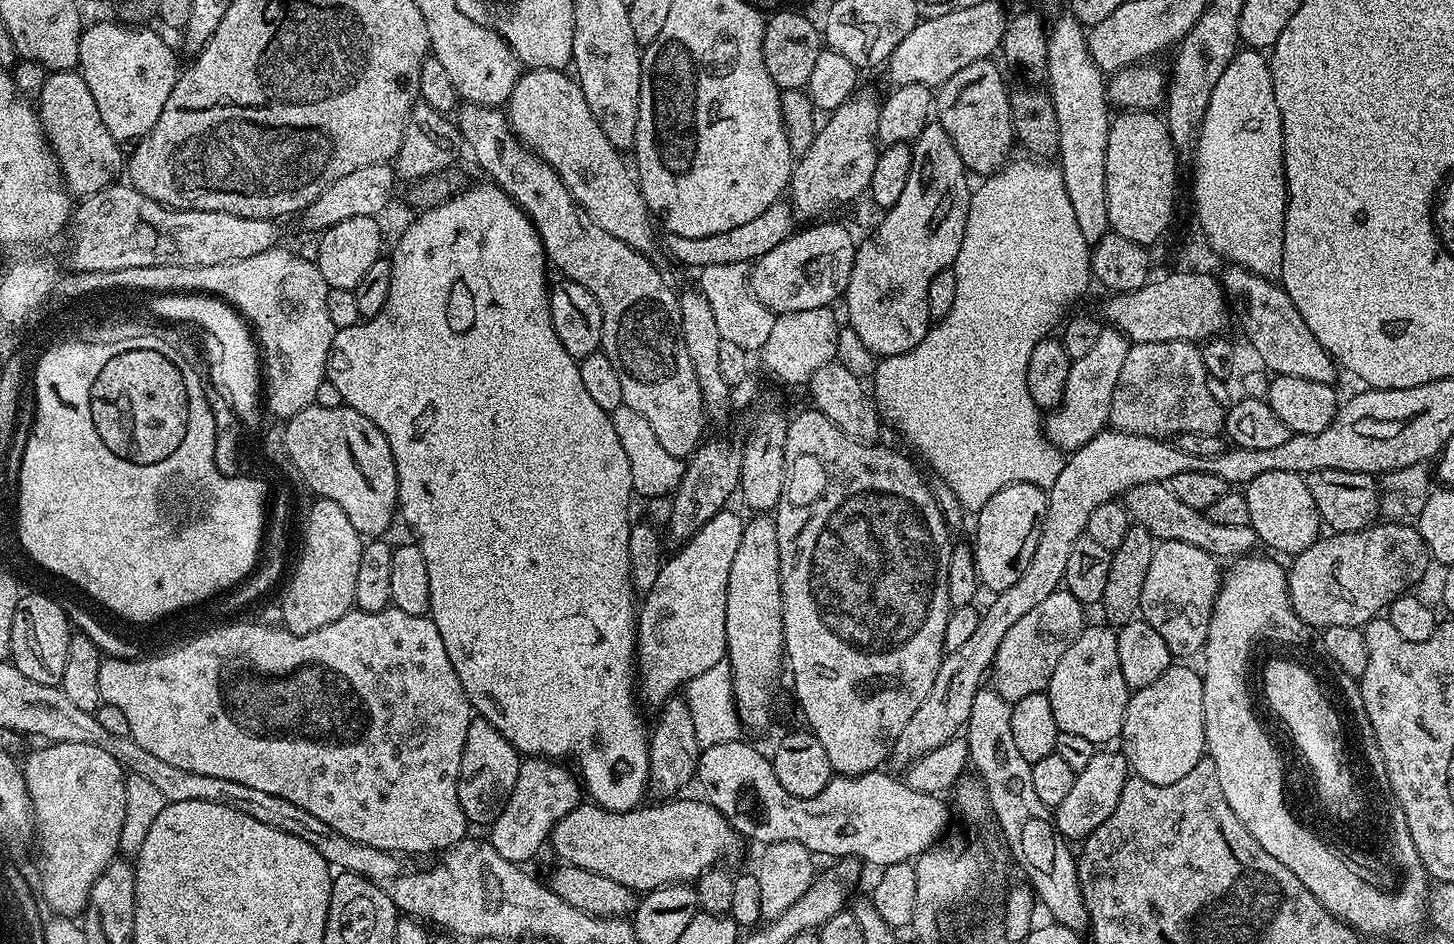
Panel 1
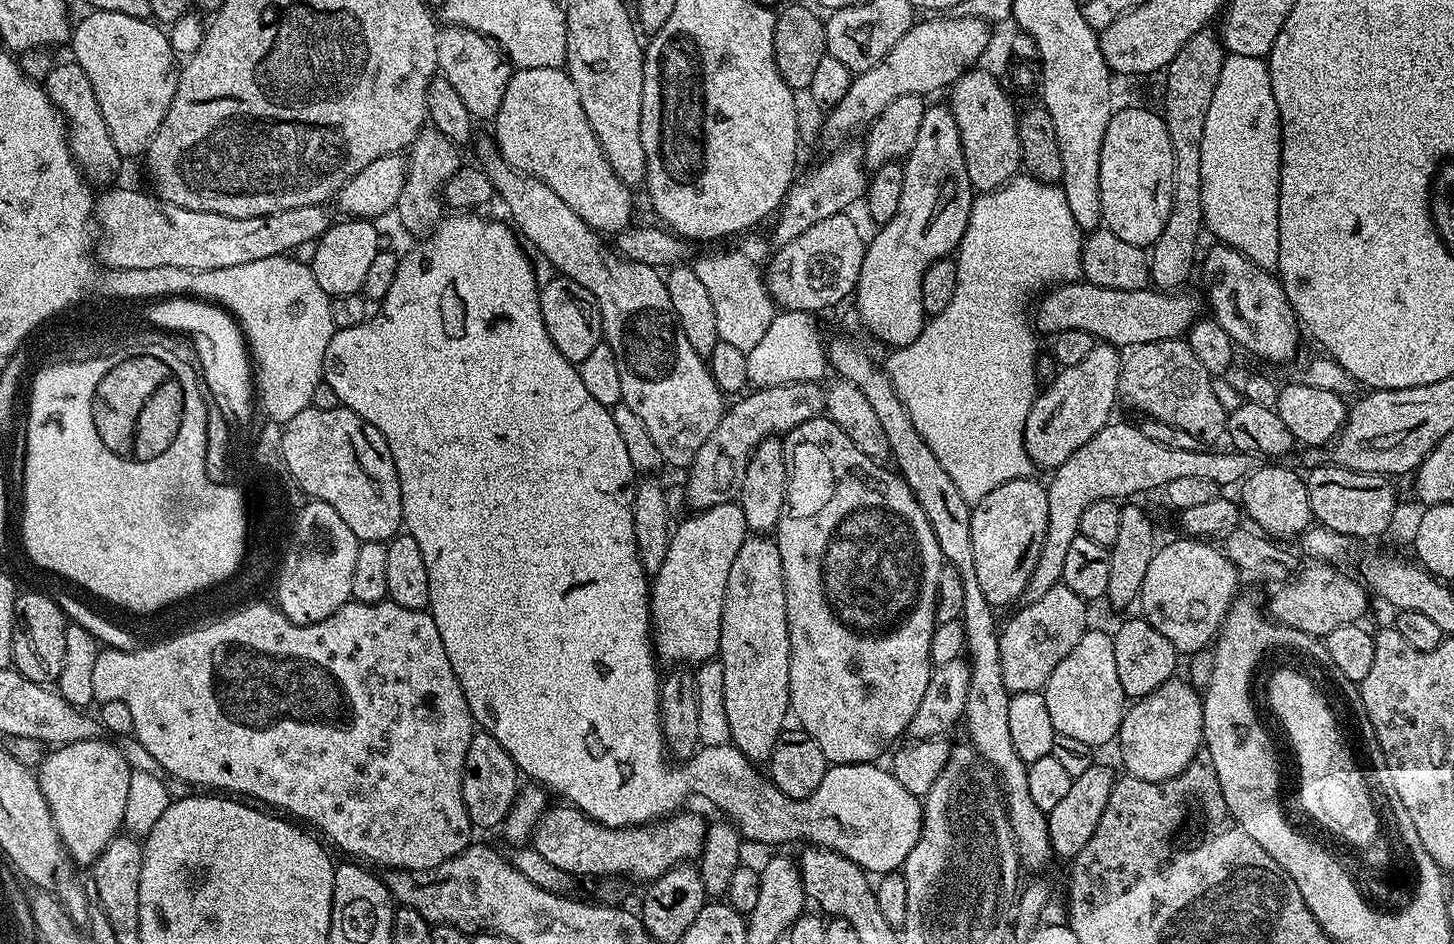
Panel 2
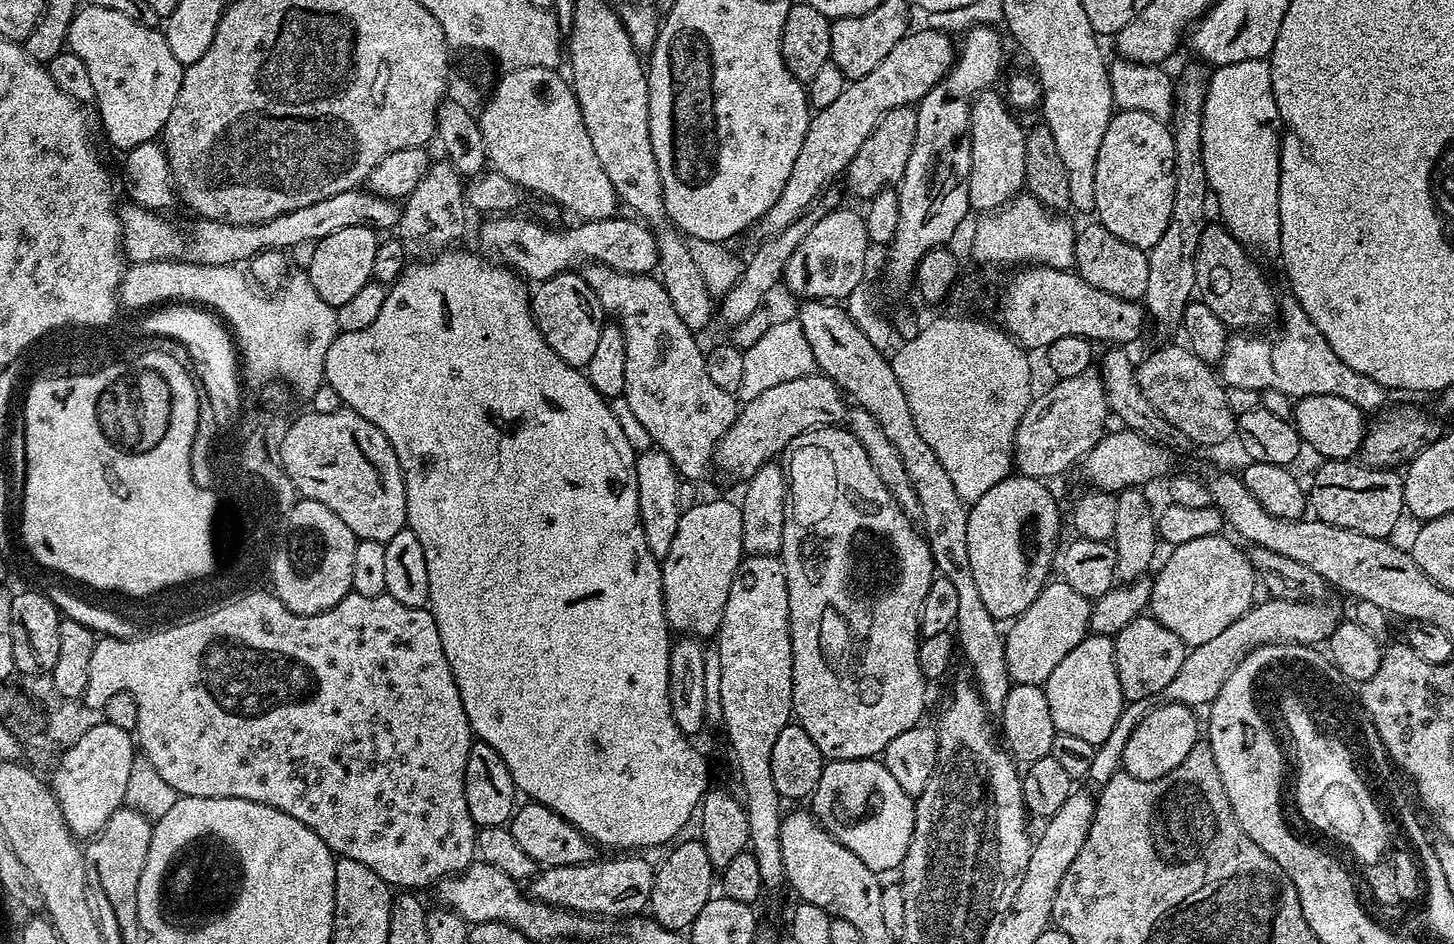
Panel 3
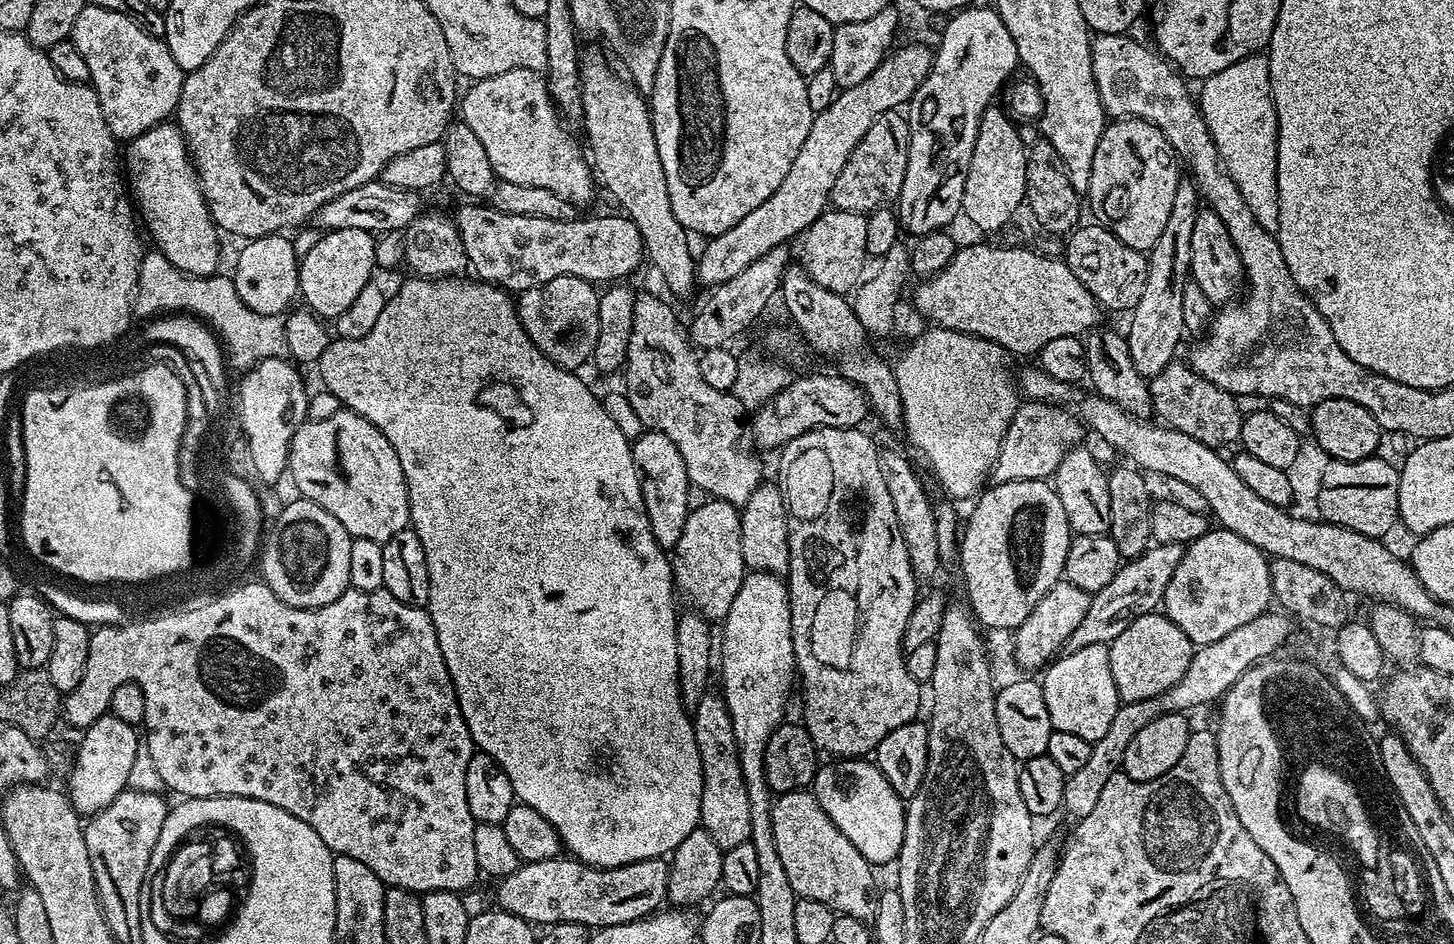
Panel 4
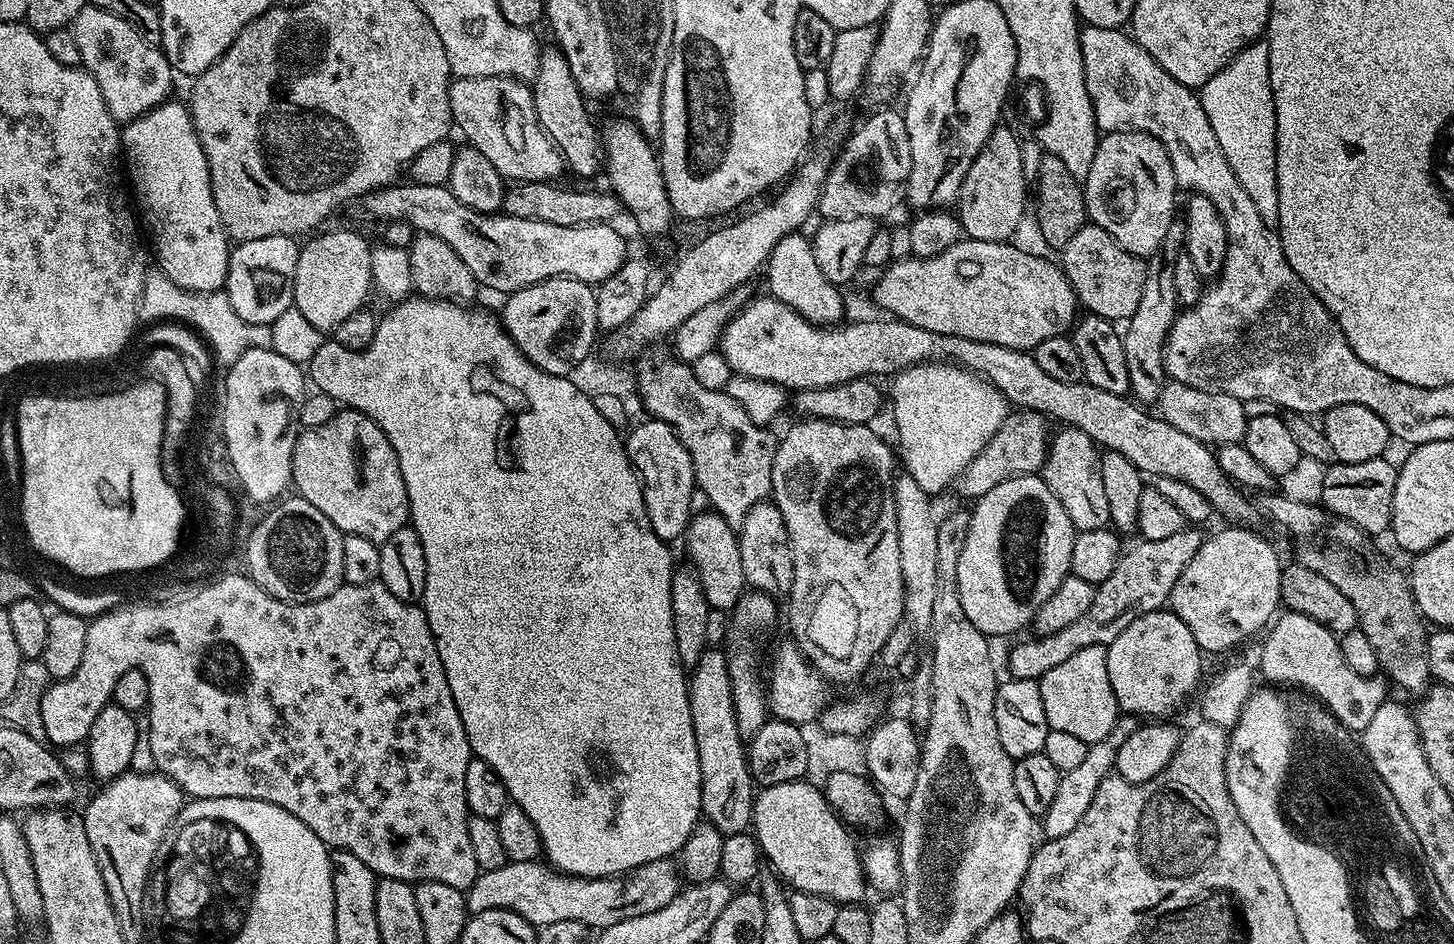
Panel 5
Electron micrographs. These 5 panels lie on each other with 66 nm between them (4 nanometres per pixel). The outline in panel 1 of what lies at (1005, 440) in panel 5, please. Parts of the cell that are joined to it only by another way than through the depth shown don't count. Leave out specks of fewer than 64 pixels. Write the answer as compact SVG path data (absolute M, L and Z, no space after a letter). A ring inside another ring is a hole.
M1104 326L1101 327L1094 347L1084 357L1072 361L1062 398L1059 404L1047 413L1042 424L1048 441L1061 452L1071 454L1086 446L1090 438L1105 431L1109 423L1111 398L1122 366L1125 365L1129 347L1128 337L1123 336L1117 328Z

